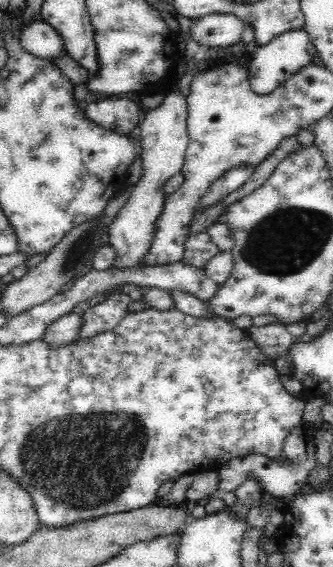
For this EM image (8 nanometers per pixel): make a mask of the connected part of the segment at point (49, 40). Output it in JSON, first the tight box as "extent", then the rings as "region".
{"extent":[19,18,66,65],"region":[[[38,18],[19,33],[22,48],[36,58],[50,61],[52,65],[66,55],[63,38],[55,28]]]}

